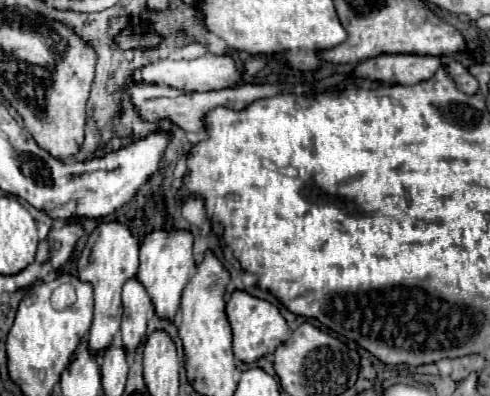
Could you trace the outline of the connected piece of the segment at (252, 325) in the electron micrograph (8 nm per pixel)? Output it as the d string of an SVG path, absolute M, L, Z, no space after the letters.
M233 291L227 301L227 317L233 329L233 351L239 361L251 363L263 355L271 355L277 345L281 345L289 337L289 327L279 313L279 309L259 297L249 295L247 291Z

